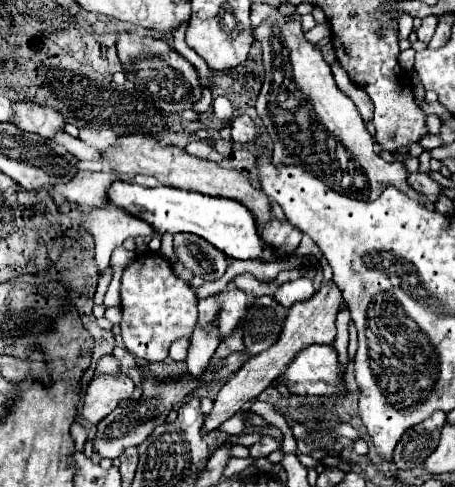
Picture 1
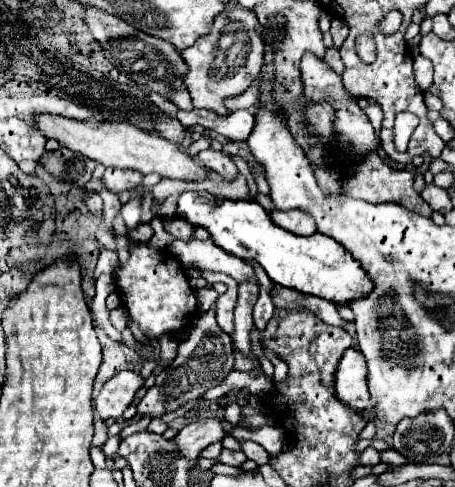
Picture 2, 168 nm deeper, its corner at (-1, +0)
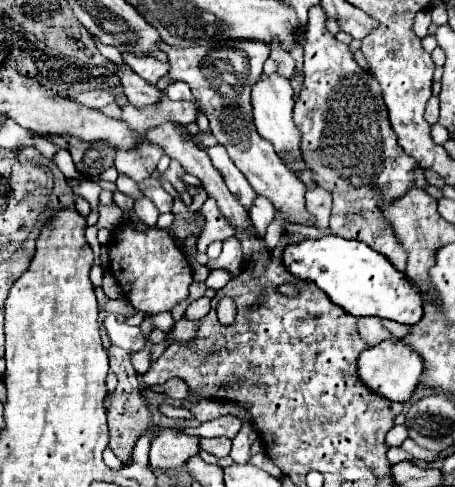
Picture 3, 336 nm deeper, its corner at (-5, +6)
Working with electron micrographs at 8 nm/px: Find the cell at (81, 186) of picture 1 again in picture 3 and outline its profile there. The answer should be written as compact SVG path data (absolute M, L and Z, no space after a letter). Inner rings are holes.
M144 137L144 145L138 145L136 149L120 149L114 165L118 173L124 173L134 181L144 181L156 171L156 165L162 155L164 149Z

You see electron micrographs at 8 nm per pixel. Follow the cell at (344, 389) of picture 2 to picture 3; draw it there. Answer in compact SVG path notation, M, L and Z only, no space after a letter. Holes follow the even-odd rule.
M384 341L376 347L368 347L358 357L358 373L364 385L390 401L400 401L400 403L410 401L412 393L420 383L422 371L424 371L424 361L420 361L420 355L402 341Z

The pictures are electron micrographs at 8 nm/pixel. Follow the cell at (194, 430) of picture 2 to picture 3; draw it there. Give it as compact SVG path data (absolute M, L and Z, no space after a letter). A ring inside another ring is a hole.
M162 429L154 439L150 447L150 467L154 469L178 469L182 463L188 461L188 457L196 455L198 449L198 437L174 431L174 429Z

